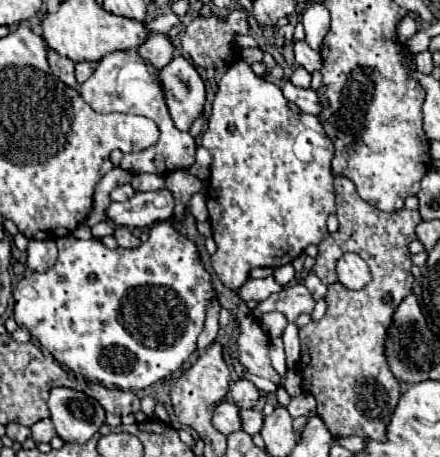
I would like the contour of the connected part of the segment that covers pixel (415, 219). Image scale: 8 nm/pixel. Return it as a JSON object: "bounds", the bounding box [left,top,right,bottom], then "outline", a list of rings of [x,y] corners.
{"bounds":[299,175,421,441],"outline":[[[343,175],[335,177],[335,195],[339,229],[317,245],[315,273],[321,279],[335,279],[337,259],[353,251],[367,261],[373,281],[361,291],[349,291],[339,283],[329,285],[325,317],[299,329],[299,373],[303,377],[303,389],[315,397],[316,413],[323,417],[333,437],[359,435],[383,441],[387,439],[387,423],[401,397],[399,381],[387,367],[383,345],[397,305],[411,293],[415,283],[407,245],[415,239],[415,227],[421,223],[421,215],[413,209],[399,209],[395,213],[379,211],[363,201],[355,185]]]}

